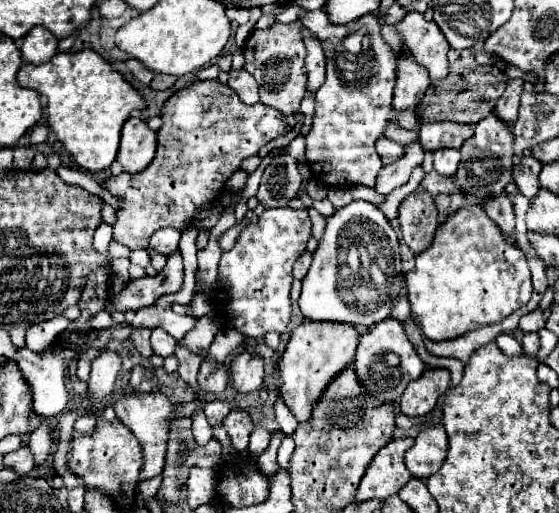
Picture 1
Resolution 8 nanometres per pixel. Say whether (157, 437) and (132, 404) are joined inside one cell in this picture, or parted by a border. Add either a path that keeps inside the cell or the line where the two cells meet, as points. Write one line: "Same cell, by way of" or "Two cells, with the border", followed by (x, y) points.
Same cell, by way of (146, 423)

